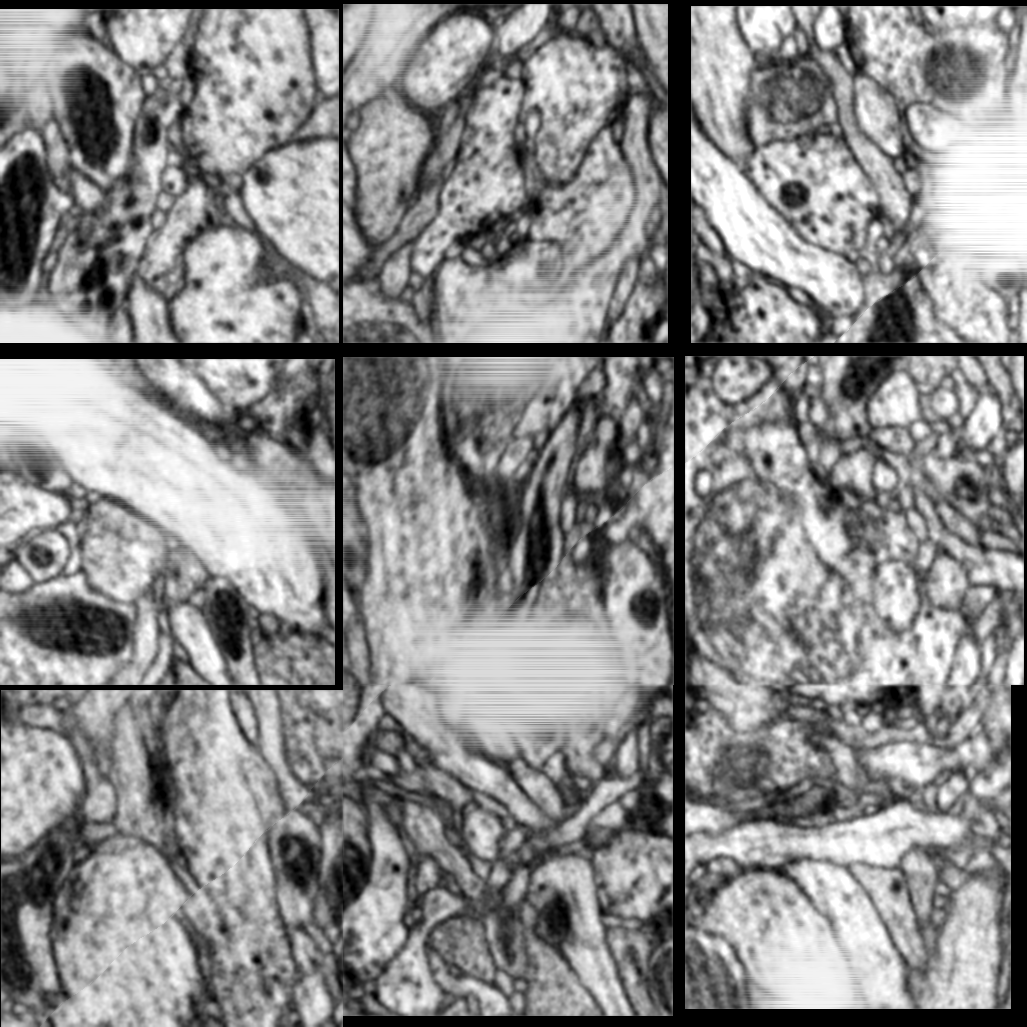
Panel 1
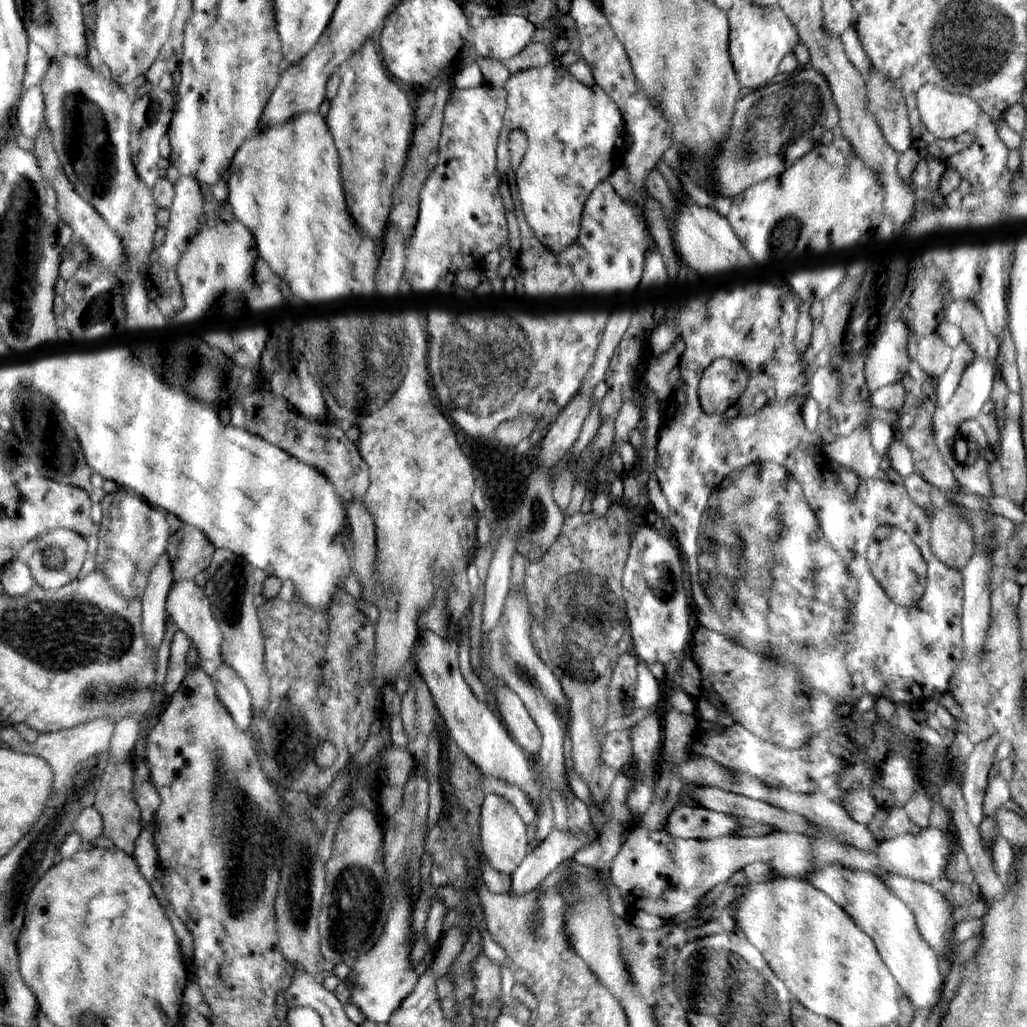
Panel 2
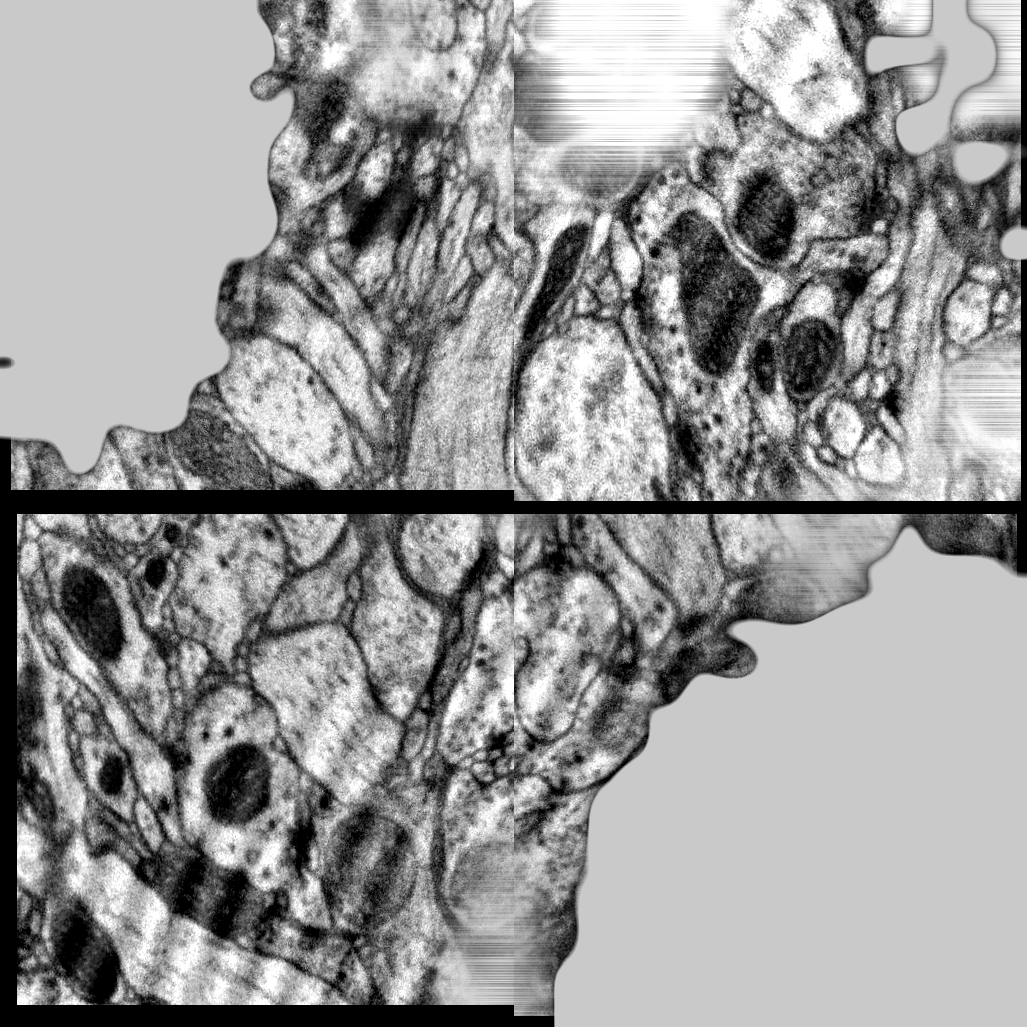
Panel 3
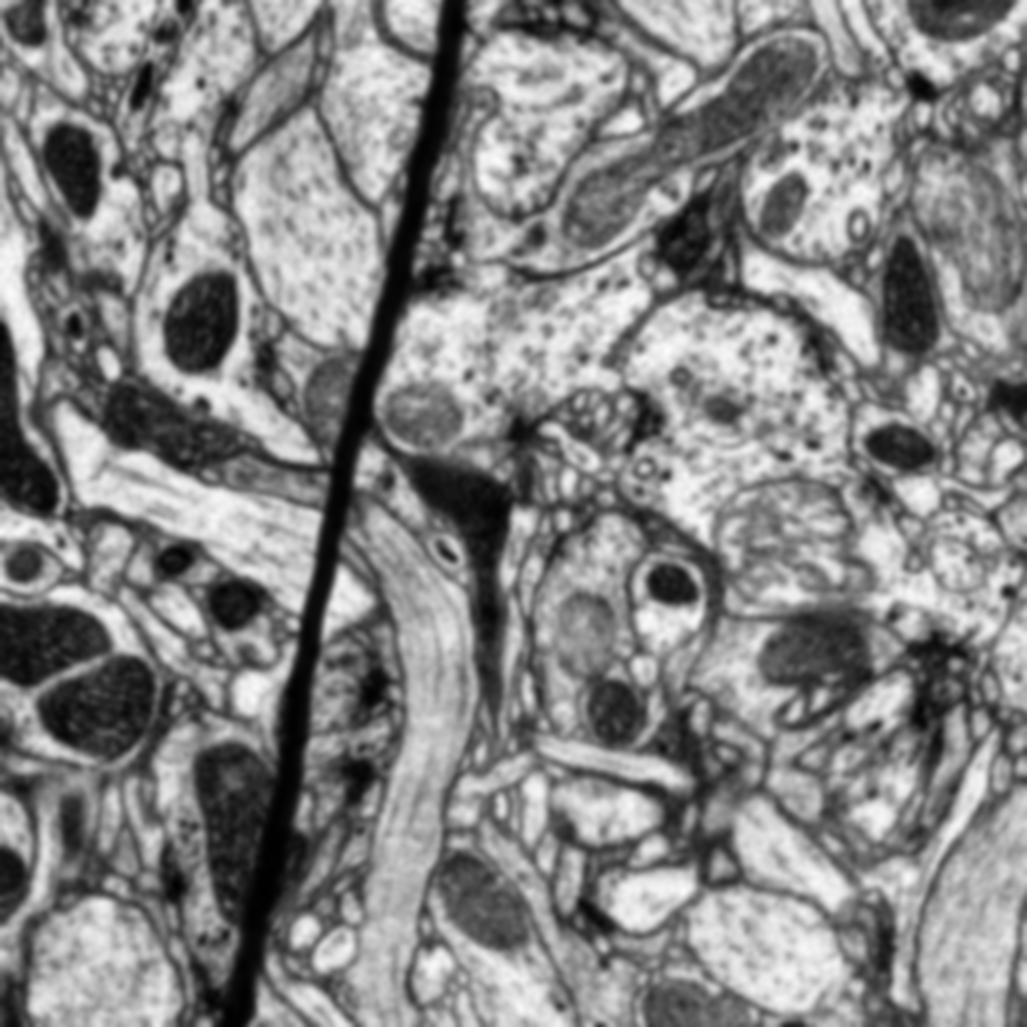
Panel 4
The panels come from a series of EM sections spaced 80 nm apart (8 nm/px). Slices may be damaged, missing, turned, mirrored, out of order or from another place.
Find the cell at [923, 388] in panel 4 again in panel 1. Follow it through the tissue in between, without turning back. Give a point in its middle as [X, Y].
[895, 403]

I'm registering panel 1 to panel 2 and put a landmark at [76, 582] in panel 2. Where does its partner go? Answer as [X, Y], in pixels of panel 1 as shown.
[65, 573]

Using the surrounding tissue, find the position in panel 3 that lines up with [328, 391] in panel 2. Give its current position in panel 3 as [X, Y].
[339, 913]

